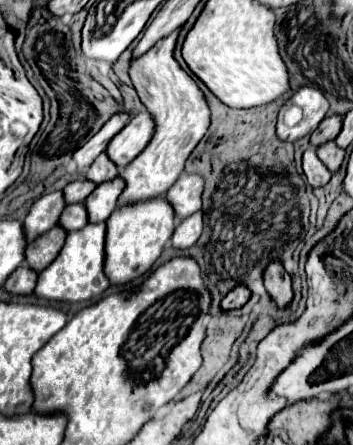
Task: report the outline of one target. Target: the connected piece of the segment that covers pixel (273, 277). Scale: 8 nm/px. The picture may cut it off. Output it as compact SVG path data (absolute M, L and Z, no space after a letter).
M272 261L268 269L264 271L264 287L270 293L270 297L278 303L278 307L286 307L292 299L292 279L290 273L286 273L282 261Z

